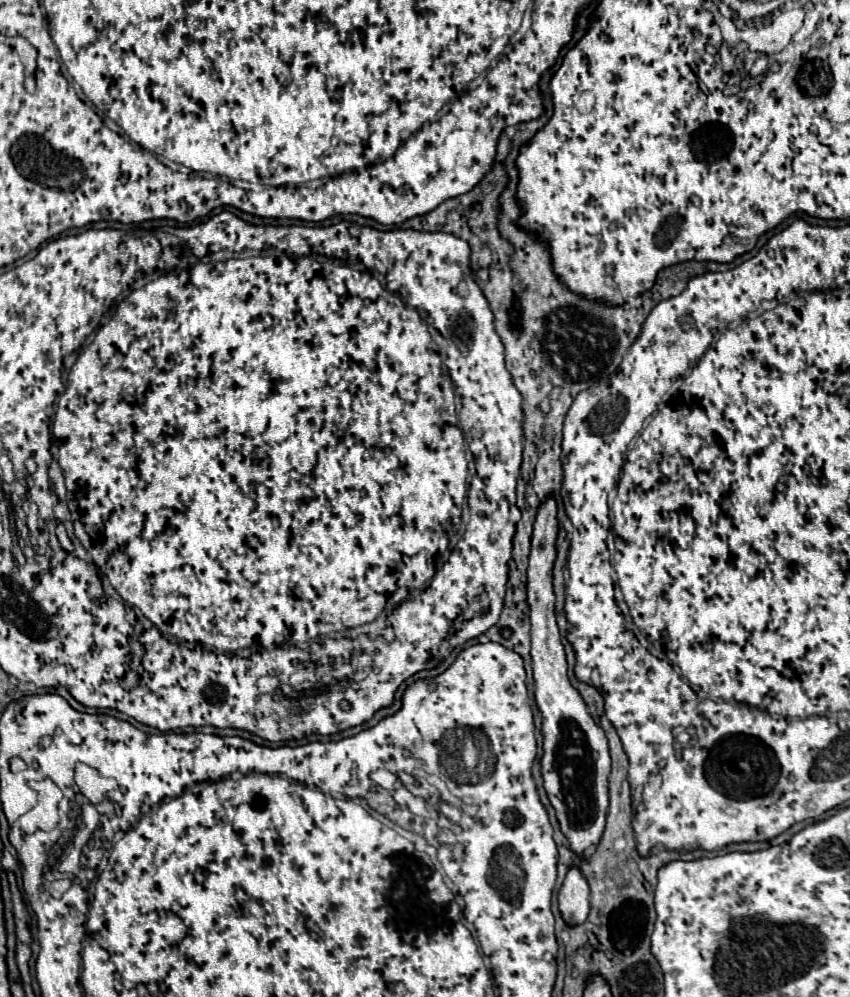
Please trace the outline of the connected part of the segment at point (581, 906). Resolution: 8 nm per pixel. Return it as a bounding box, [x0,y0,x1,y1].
[558,868,590,926]

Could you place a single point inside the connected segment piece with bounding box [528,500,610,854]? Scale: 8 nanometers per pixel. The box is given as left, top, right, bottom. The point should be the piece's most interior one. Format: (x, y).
(575, 765)

